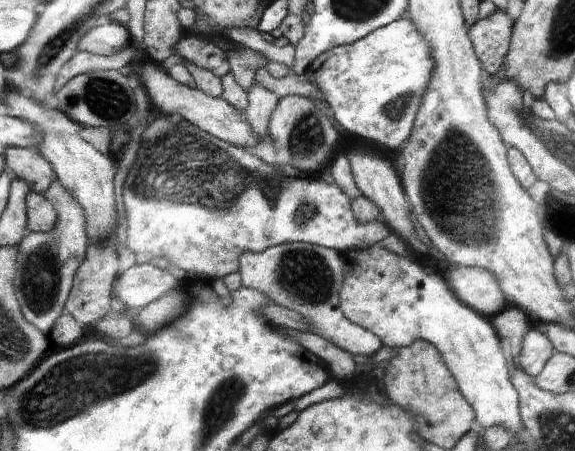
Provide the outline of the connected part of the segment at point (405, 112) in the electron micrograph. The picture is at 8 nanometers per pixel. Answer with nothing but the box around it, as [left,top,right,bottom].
[305,18,434,149]

